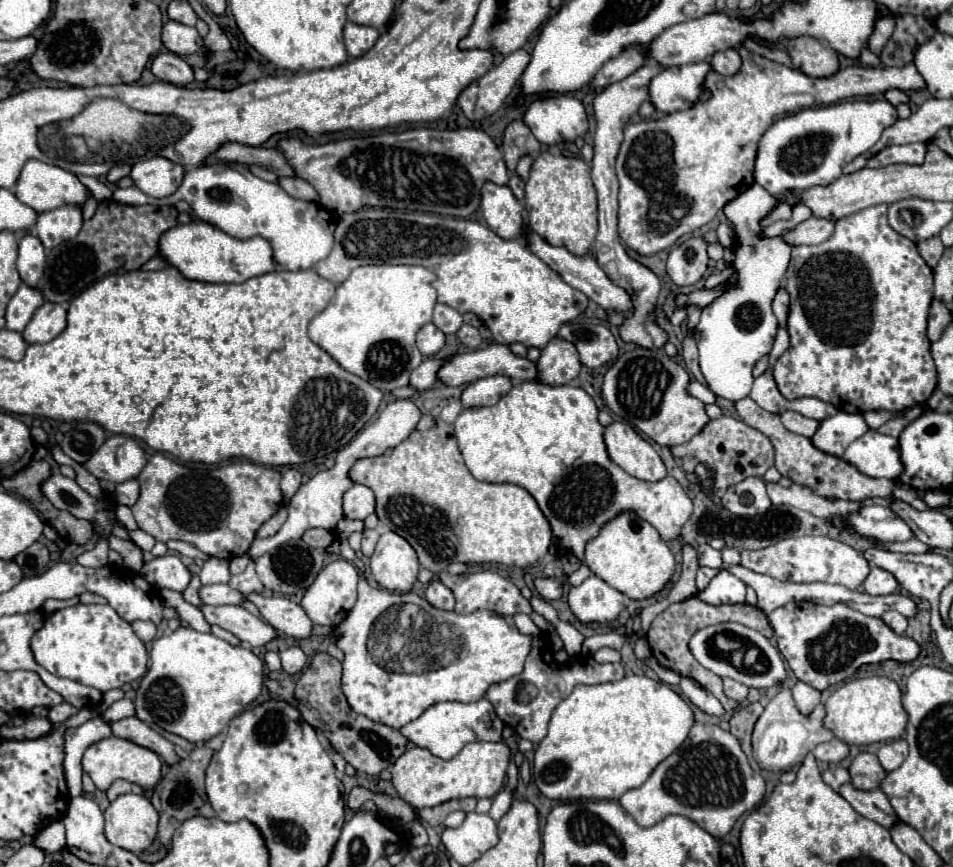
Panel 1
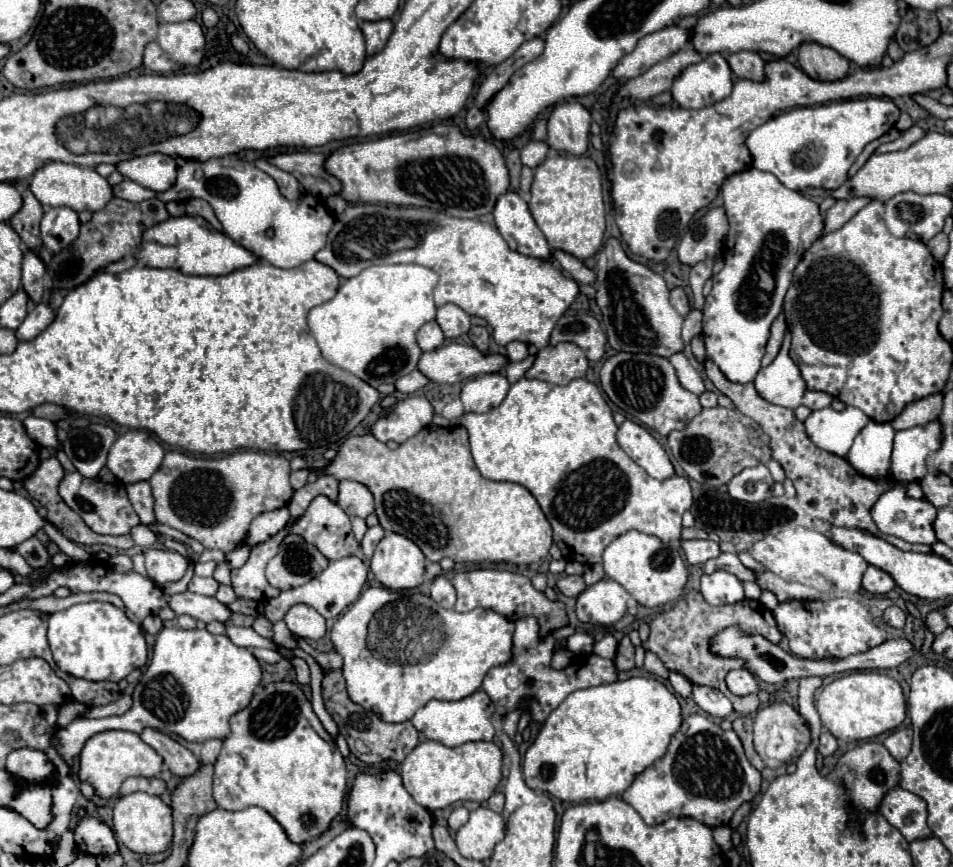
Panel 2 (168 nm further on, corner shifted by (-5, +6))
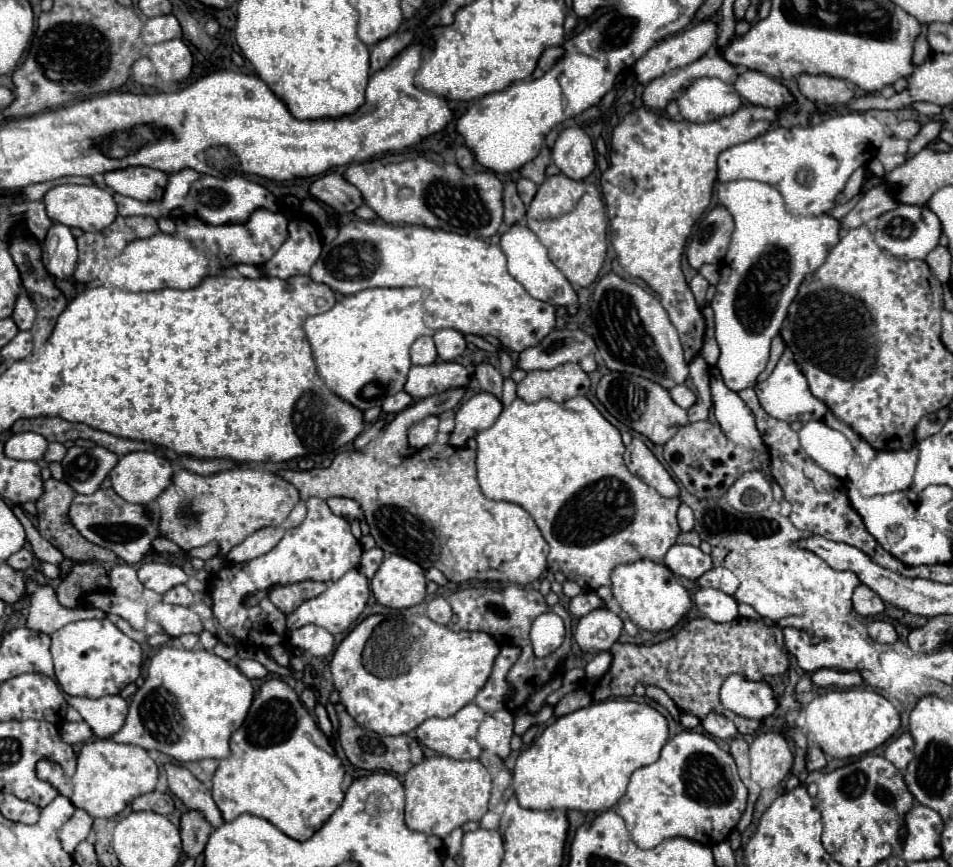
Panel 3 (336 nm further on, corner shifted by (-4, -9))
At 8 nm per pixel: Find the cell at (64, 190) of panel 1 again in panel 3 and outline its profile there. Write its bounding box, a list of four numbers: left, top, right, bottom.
[43,185,117,231]

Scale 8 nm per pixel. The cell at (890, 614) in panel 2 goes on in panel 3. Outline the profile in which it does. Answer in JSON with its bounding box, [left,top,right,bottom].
[867,621,897,643]

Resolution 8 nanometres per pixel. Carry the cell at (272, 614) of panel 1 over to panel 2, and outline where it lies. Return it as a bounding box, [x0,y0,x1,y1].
[284,604,326,640]

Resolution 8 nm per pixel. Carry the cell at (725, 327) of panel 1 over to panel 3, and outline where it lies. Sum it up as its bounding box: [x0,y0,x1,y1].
[711,179,841,391]

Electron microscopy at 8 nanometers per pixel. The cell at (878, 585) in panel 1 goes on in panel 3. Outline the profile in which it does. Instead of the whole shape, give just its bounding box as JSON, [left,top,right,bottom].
[853,585,885,617]

